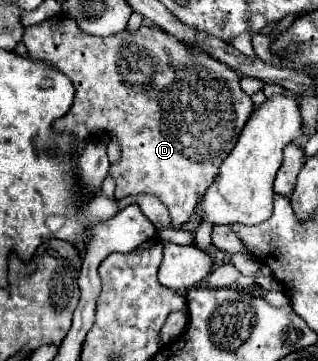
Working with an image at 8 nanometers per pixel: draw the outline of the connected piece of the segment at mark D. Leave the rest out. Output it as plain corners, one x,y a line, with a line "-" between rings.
58,16
28,26
24,32
24,44
30,58
50,62
54,68
66,74
76,88
72,108
54,124
58,132
70,132
78,136
76,148
100,132
112,132
118,136
122,158
110,168
110,174
116,178
116,200
122,200
130,194
148,192
158,196
168,206
174,228
180,228
184,222
188,222
194,206
214,182
222,160
230,154
242,128
254,112
250,96
240,88
240,74
232,68
226,68
226,64
214,60
208,54
186,48
184,42
160,30
158,26
140,26
134,34
122,30
114,36
98,38
78,30
76,20

